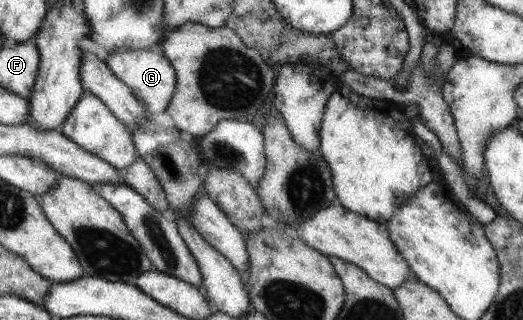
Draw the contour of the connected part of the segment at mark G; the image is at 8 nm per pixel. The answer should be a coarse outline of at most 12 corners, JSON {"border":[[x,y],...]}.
{"border":[[131,47],[106,62],[150,115],[176,93],[175,68],[162,50]]}

